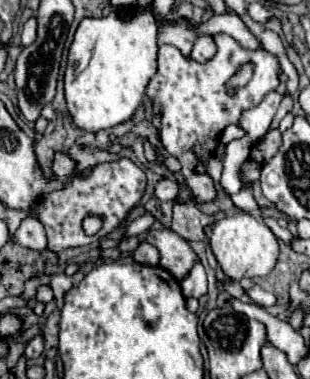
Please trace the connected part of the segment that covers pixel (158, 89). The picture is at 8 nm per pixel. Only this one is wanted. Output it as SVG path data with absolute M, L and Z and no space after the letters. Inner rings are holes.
M215 34L217 54L209 62L191 62L175 46L159 46L159 68L147 86L147 98L153 104L153 112L161 116L159 138L167 154L181 162L181 176L191 188L191 196L197 204L209 204L217 200L215 182L209 174L199 174L197 166L213 158L219 136L229 124L237 124L245 110L259 106L259 102L279 86L279 62L267 50L241 50L227 34ZM243 64L253 64L251 80L229 92L229 80L239 72Z

